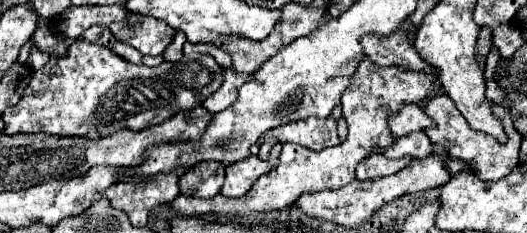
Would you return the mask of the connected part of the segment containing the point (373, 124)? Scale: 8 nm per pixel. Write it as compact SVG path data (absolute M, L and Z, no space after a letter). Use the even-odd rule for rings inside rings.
M364 58L354 76L350 78L350 86L342 94L342 118L348 124L348 138L346 142L324 148L320 152L302 148L298 144L282 144L280 158L276 166L262 174L254 182L254 186L248 190L248 194L240 198L228 198L222 194L216 194L214 198L192 198L192 196L178 196L174 200L174 210L178 214L224 214L224 216L238 216L248 214L254 210L280 210L284 206L294 204L302 194L306 192L320 192L326 188L340 188L344 184L350 184L356 178L356 166L366 160L372 152L388 150L394 144L394 136L388 126L388 118L400 112L406 104L422 104L426 102L436 88L436 76L428 72L416 72L402 66L378 66Z

